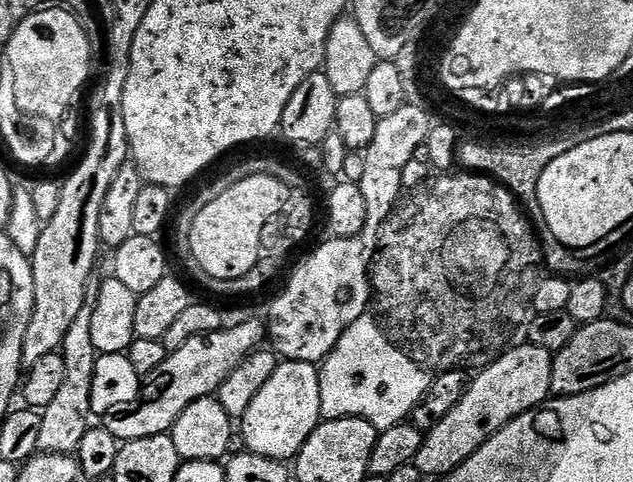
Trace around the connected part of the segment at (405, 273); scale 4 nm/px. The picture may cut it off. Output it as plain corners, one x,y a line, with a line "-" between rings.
474,171
458,172
439,175
436,181
428,180
419,188
410,190
385,219
385,223
380,225
379,238
375,244
375,256
371,258
370,288
374,291
374,297
369,305
369,316
373,327
381,331
385,339
389,339
389,343
401,350
417,367
431,375
478,371
492,365
508,348
507,340
514,335
515,328
519,324
520,328
528,320
531,300
541,277
541,266
544,264
540,240
517,198
505,186
486,175
480,175

